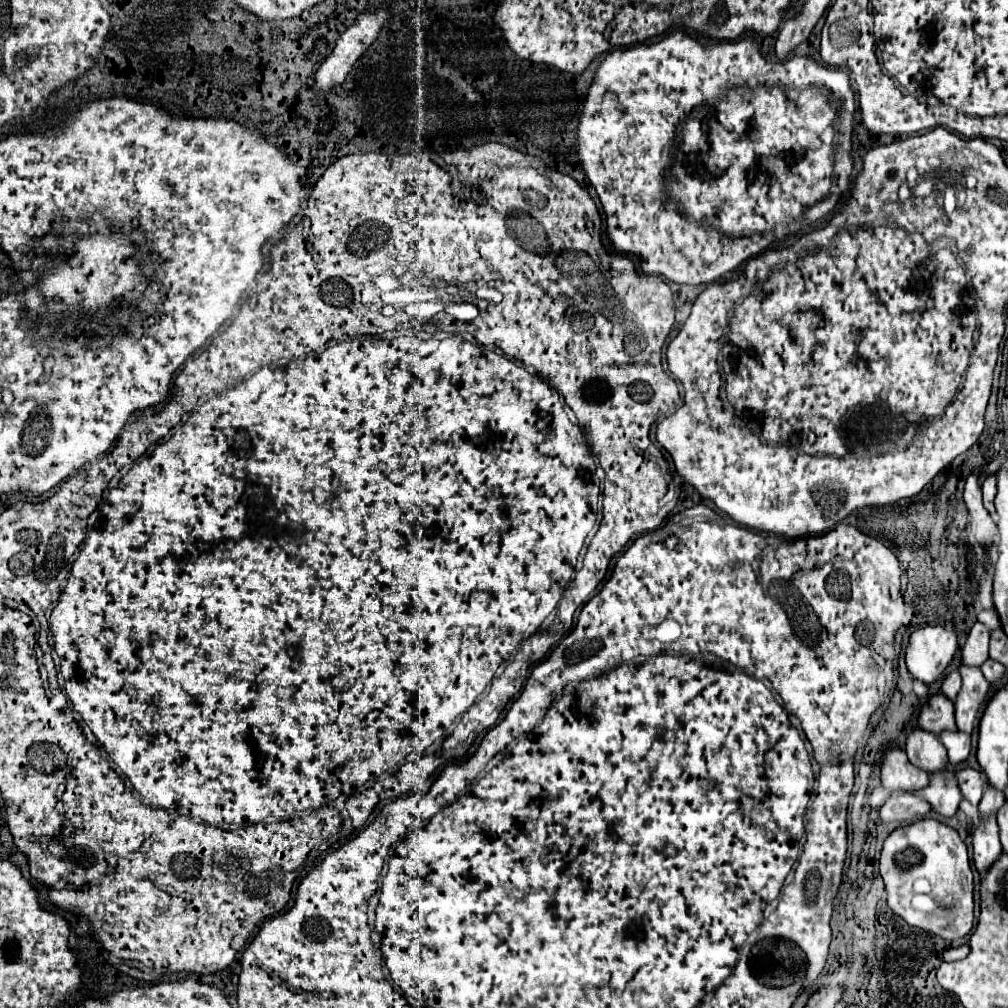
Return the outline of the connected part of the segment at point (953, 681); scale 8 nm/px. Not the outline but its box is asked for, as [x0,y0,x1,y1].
[941,671,961,701]

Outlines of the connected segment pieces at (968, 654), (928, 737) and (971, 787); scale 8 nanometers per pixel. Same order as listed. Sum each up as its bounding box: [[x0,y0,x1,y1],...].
[[963,623,989,667],[905,729,947,773],[957,767,983,805]]

